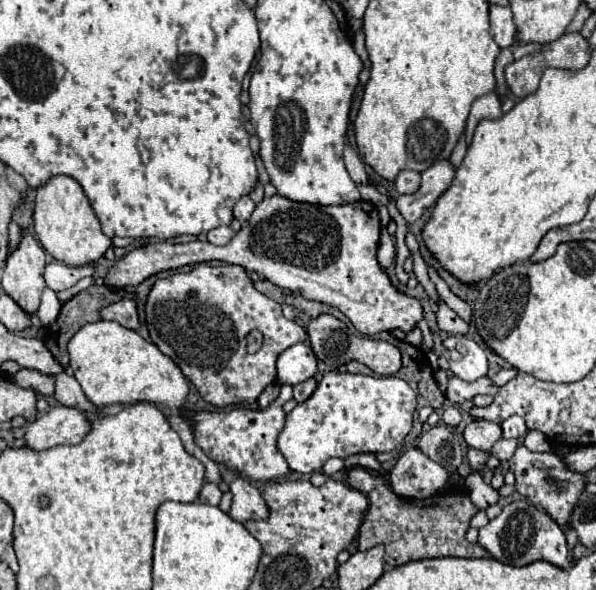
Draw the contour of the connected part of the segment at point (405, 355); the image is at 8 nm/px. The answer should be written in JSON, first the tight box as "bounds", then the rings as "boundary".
{"bounds":[373,331,445,409],"boundary":[[[382,331],[374,335],[373,338],[387,341],[401,351],[403,365],[397,371],[397,377],[407,381],[415,389],[417,399],[419,399],[419,407],[431,405],[435,409],[435,407],[443,405],[445,397],[439,391],[439,387],[433,379],[433,371],[429,367],[429,361],[421,349],[409,345],[407,341],[399,341],[391,332]]]}

